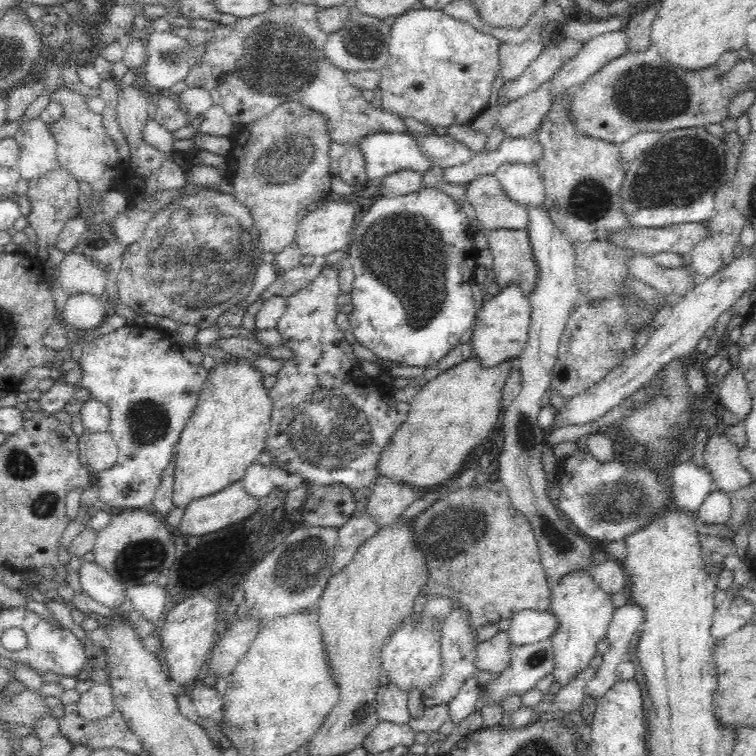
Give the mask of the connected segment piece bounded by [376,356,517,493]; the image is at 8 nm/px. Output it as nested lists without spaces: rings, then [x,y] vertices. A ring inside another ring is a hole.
[[[471,356],[427,381],[409,403],[407,419],[382,450],[376,480],[392,479],[420,493],[432,491],[458,476],[467,454],[499,425],[503,412],[501,390],[516,363],[508,359],[484,368],[478,357]]]

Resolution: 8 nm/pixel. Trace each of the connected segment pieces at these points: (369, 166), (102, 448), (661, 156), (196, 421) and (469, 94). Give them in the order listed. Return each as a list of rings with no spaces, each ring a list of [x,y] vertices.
[[[405,133],[368,134],[366,138],[360,140],[360,144],[357,144],[357,146],[362,149],[364,161],[366,161],[367,183],[378,182],[385,176],[400,172],[404,168],[412,168],[412,170],[422,174],[428,172],[430,168],[436,168],[436,166],[432,165],[432,160],[422,155],[422,151],[420,151],[419,145],[413,136]]]
[[[108,431],[90,433],[86,440],[87,462],[97,471],[110,469],[119,455],[119,448]]]
[[[704,127],[666,132],[654,146],[626,166],[620,192],[621,208],[626,219],[632,223],[633,228],[664,228],[709,220],[713,213],[716,190],[722,185],[722,176],[727,170],[725,161],[723,140],[708,134]]]
[[[252,360],[224,361],[207,372],[201,386],[198,406],[190,416],[175,446],[173,503],[178,508],[186,508],[197,498],[217,493],[225,486],[241,480],[246,469],[254,462],[260,452],[265,450],[265,442],[270,428],[272,401],[268,389],[262,383],[263,374],[252,365]]]
[[[423,7],[398,15],[390,30],[389,58],[379,70],[381,107],[401,119],[410,117],[431,128],[467,124],[470,118],[489,105],[492,82],[501,70],[498,52],[500,43],[493,35],[479,32],[470,23],[454,19],[442,9]]]

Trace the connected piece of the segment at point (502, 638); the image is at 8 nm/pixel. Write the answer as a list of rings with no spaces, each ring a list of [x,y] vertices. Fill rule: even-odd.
[[[500,630],[490,640],[477,644],[475,666],[481,671],[500,674],[509,666],[513,648],[507,632]]]

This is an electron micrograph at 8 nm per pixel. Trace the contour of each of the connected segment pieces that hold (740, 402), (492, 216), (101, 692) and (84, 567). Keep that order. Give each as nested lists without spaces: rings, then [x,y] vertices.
[[[739,365],[732,367],[719,384],[718,398],[720,398],[719,408],[730,411],[740,422],[750,413],[751,394]]]
[[[495,174],[477,176],[469,185],[467,202],[475,209],[477,226],[481,227],[479,232],[486,234],[494,229],[527,228],[527,206],[508,198]]]
[[[94,683],[88,691],[80,694],[77,712],[84,720],[98,720],[110,716],[115,710],[111,686],[107,683]]]
[[[82,559],[79,581],[83,592],[105,607],[114,609],[125,602],[125,590],[108,574],[108,571],[95,562]]]

